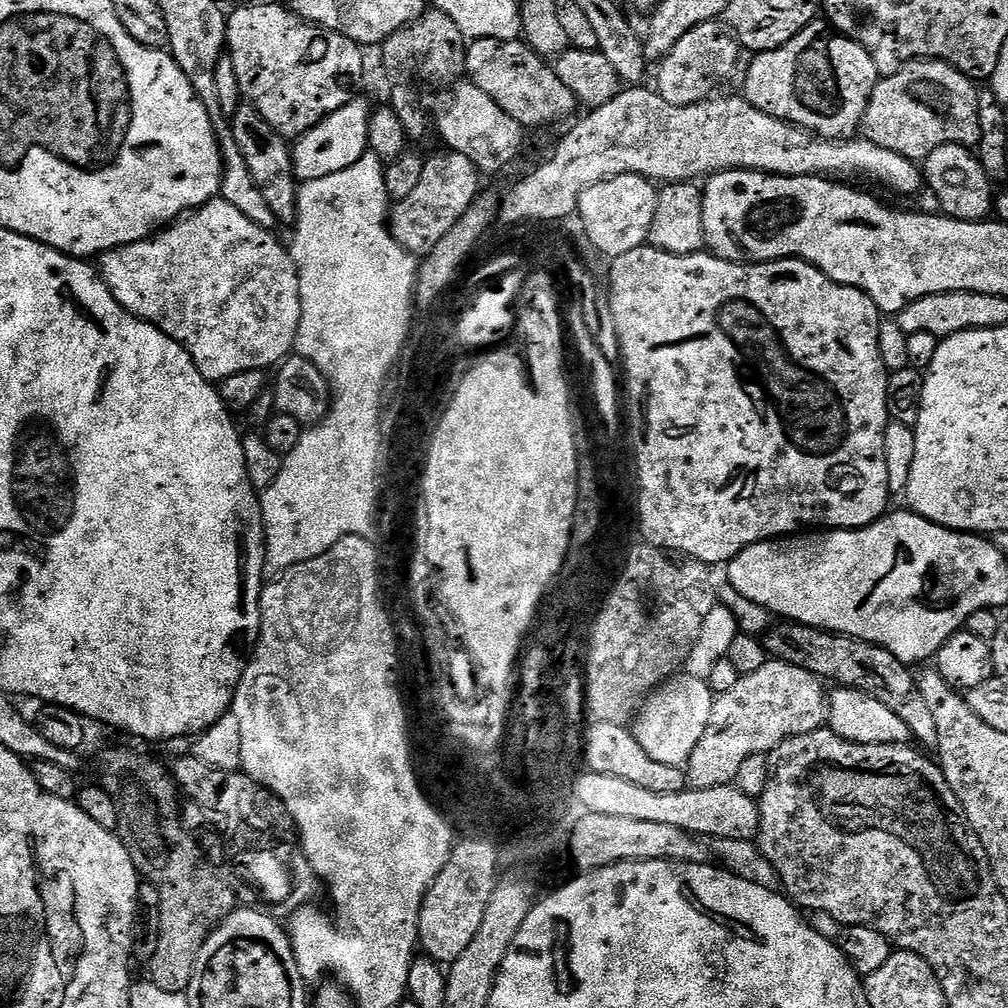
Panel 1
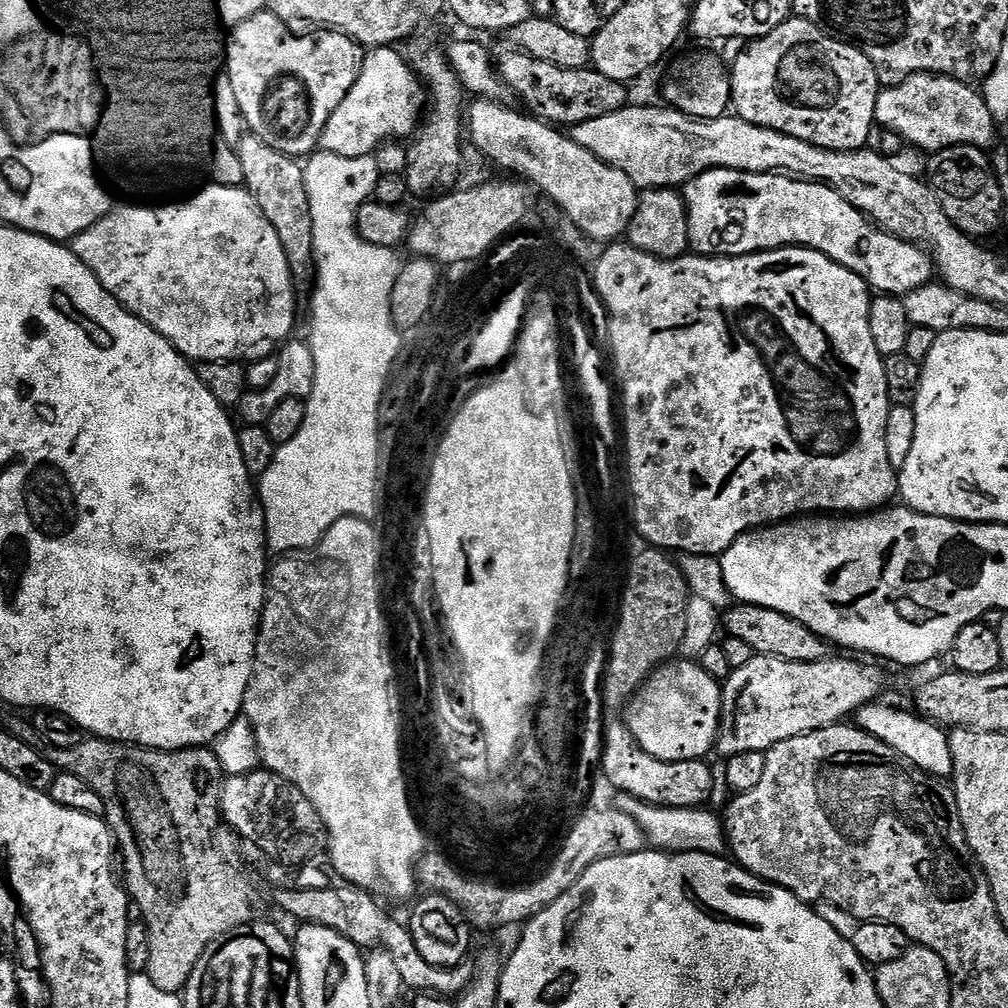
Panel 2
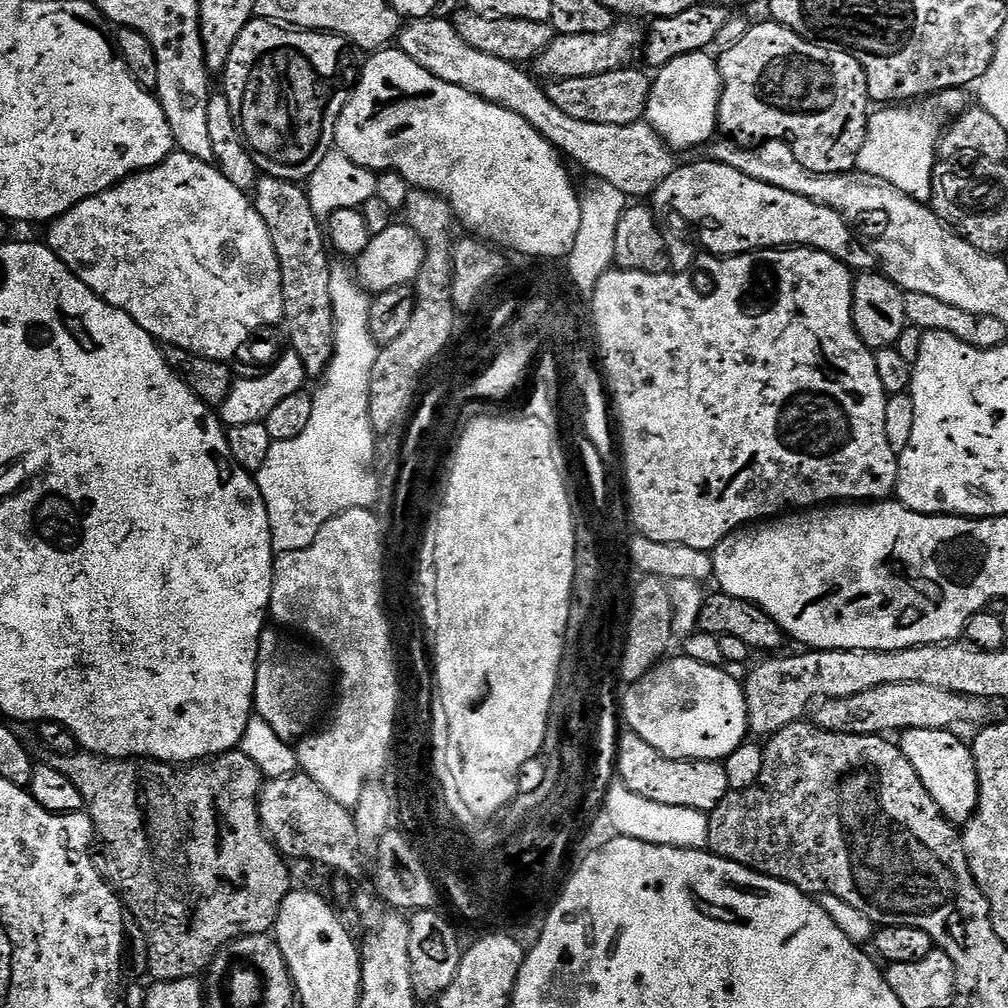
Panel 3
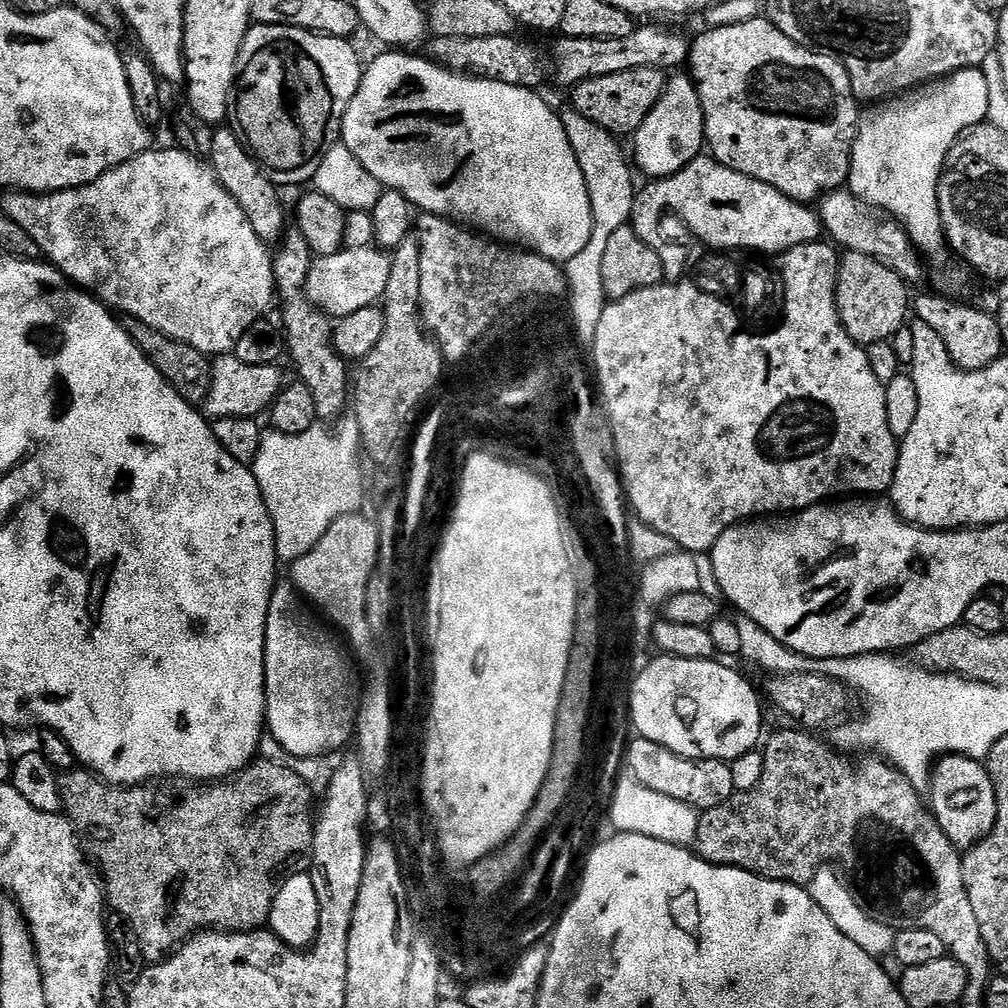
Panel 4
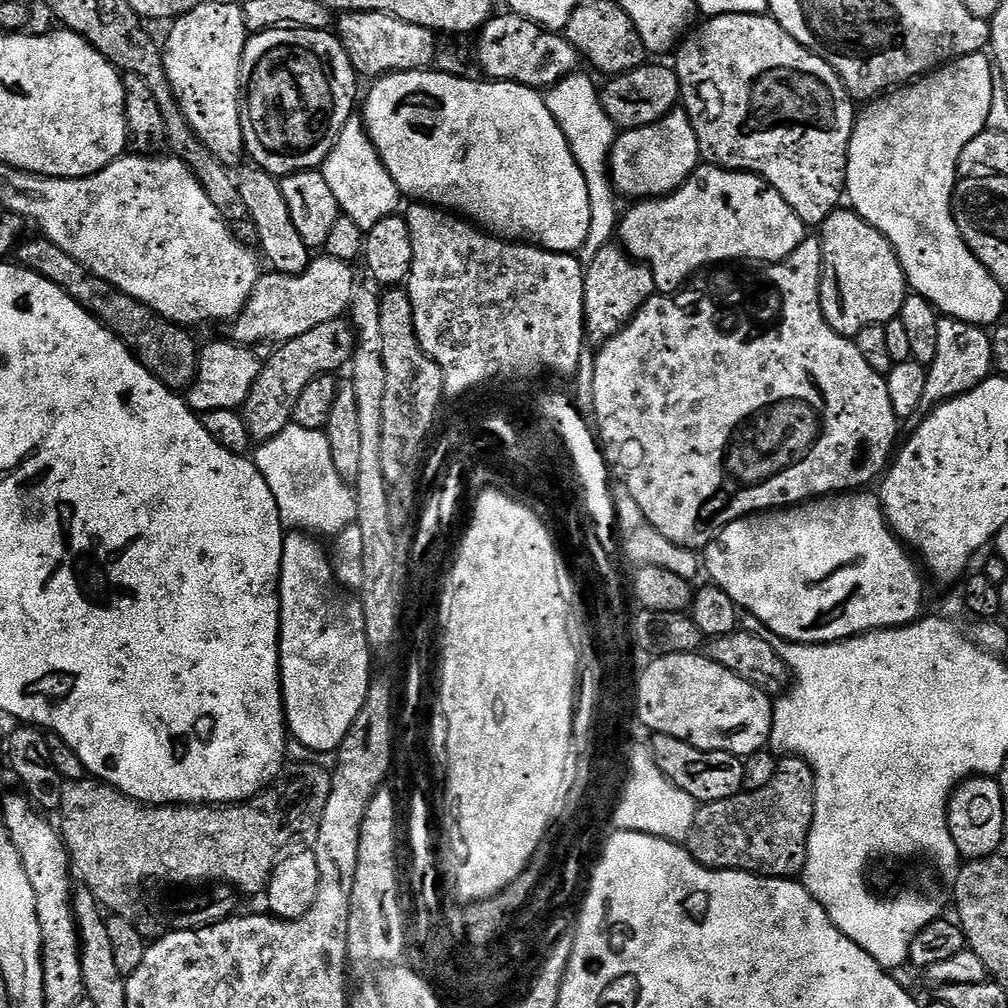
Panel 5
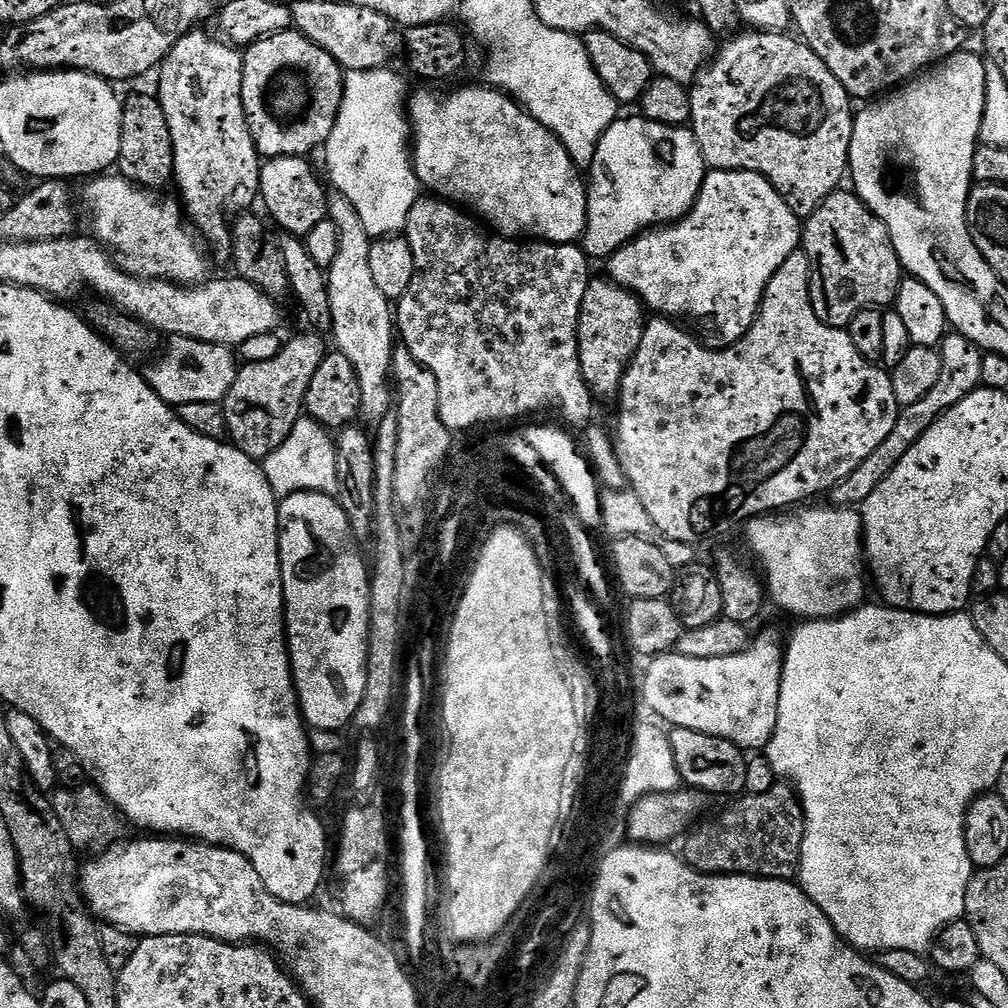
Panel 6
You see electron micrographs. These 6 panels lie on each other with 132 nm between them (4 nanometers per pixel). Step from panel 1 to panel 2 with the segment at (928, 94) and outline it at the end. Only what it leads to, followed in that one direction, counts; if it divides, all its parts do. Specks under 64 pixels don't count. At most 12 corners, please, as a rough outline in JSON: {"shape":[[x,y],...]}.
{"shape":[[911,76],[877,125],[924,152],[991,149],[998,121],[971,83]]}

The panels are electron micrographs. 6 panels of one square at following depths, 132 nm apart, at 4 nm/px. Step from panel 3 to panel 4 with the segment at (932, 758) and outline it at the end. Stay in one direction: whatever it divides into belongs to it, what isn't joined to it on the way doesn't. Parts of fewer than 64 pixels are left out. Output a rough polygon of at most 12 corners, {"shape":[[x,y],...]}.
{"shape":[[971,756],[932,769],[933,816],[961,850],[994,830],[991,774]]}

